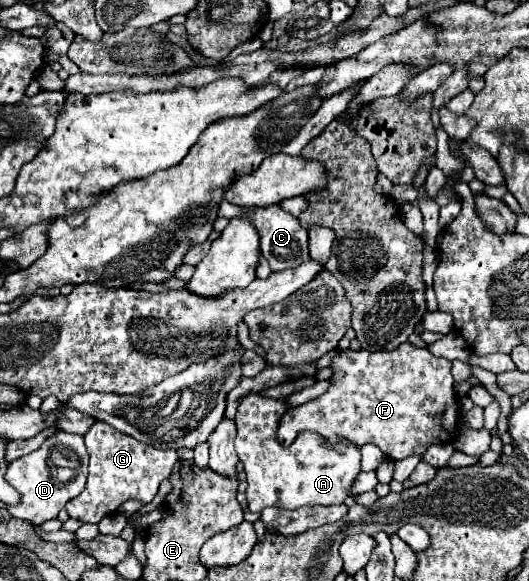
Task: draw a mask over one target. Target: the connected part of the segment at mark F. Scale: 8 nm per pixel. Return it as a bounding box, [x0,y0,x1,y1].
[277,343,459,461]

